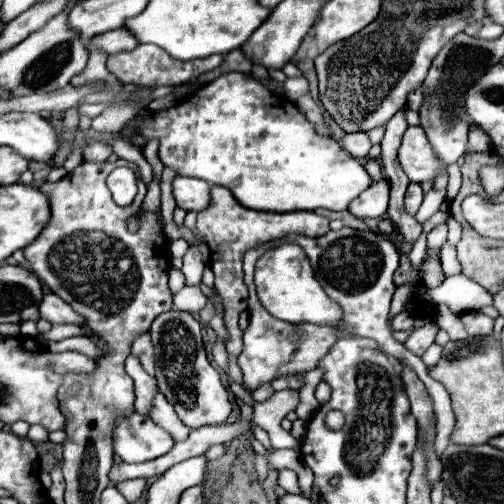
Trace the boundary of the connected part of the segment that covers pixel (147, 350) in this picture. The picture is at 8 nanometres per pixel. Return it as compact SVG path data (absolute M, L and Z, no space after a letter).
M142 334L134 340L132 344L132 354L140 360L142 368L154 376L154 348L152 348L152 342L150 342L150 334Z

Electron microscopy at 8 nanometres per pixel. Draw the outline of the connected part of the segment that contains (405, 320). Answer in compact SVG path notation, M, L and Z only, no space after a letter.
M400 312L392 318L392 330L408 330L412 328L412 324L414 324L414 318L408 312Z

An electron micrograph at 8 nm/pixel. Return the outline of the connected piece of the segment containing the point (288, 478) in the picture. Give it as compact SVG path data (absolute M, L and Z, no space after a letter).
M278 474L278 484L286 490L286 492L292 492L292 494L302 494L300 486L298 486L298 480L294 474Z

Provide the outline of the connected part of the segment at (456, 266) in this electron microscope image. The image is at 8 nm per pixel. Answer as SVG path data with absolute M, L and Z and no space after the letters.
M444 244L444 248L442 248L442 270L448 276L462 272L462 266L460 266L460 262L456 258L456 248L450 246L450 244Z

